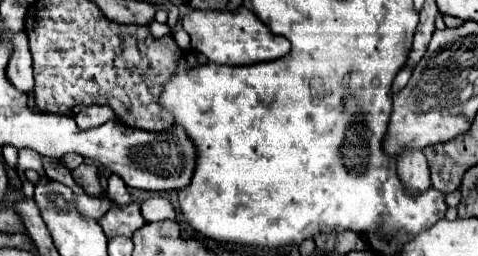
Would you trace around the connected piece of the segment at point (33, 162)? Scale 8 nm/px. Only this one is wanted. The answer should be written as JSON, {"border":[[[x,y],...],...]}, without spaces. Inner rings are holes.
{"border":[[[33,153],[33,155],[19,155],[19,169],[21,169],[21,173],[27,171],[27,169],[33,169],[33,171],[37,171],[40,175],[48,177],[43,167],[41,167],[41,155],[39,155],[39,153]]]}

